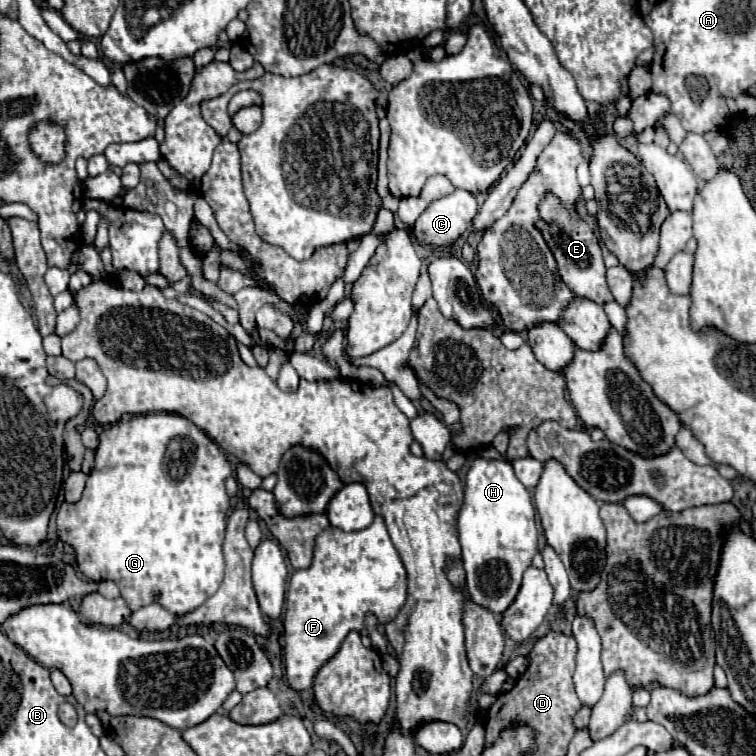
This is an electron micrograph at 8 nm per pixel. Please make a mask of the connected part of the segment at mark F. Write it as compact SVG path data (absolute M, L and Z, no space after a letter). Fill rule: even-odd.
M376 516L368 528L354 534L338 534L338 528L326 528L316 538L312 566L290 576L284 616L288 684L298 692L312 688L318 668L338 652L348 632L364 628L366 612L374 612L382 624L390 622L406 600L406 580L404 564L382 516Z

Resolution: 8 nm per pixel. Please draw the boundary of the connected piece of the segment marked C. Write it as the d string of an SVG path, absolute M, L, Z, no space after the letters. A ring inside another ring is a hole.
M454 190L452 194L434 200L420 214L412 226L412 234L422 244L450 248L472 228L476 212L476 198L466 190Z

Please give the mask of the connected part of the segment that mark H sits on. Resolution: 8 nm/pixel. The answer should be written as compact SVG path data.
M474 456L468 460L470 470L466 476L464 488L464 504L460 508L460 544L462 544L462 560L466 570L466 584L470 598L484 608L490 608L494 614L502 614L518 594L522 574L532 564L534 554L538 552L538 532L536 532L536 510L532 498L524 484L516 478L514 468L508 460L486 460L482 456Z

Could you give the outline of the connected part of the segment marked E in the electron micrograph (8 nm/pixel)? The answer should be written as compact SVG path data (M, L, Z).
M554 194L544 196L544 200L538 204L538 214L540 218L536 222L536 228L542 232L542 238L552 250L564 284L576 296L594 300L596 304L604 304L606 300L612 300L612 294L606 284L606 266L602 260L602 250L592 228L578 216L576 210L564 208L564 204Z

